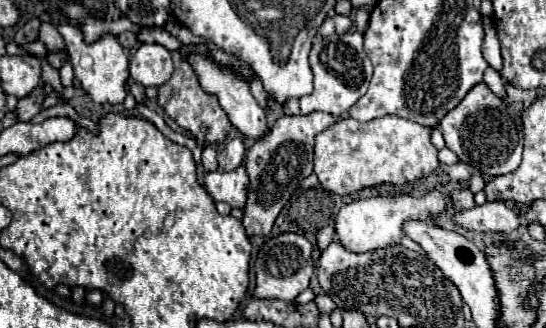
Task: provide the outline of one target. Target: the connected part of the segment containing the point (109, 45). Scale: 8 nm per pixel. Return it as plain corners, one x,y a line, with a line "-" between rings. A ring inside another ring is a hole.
58,26
58,32
66,40
68,54
74,66
74,76
92,98
94,104
122,104
126,98
126,82
129,74
129,53
118,44
114,36
104,36
94,44
84,44
82,32
74,26

